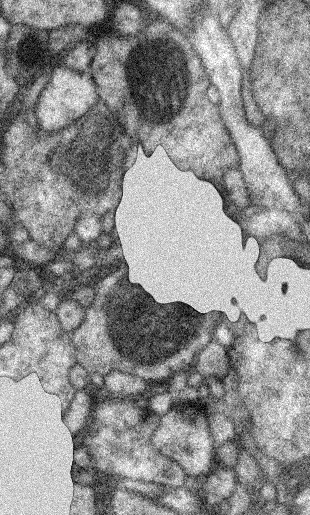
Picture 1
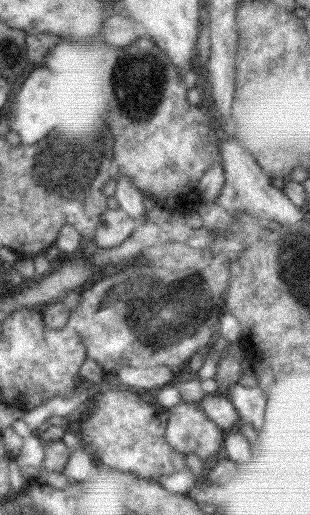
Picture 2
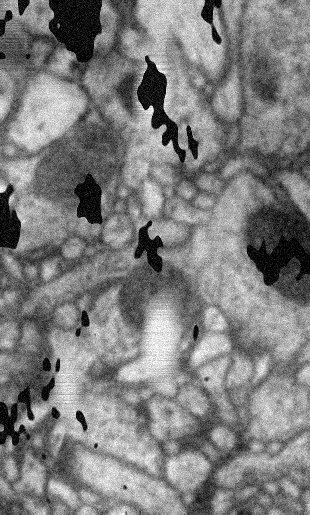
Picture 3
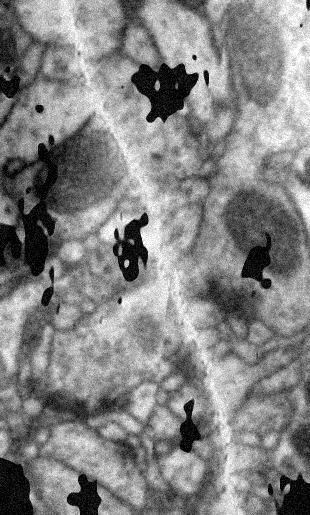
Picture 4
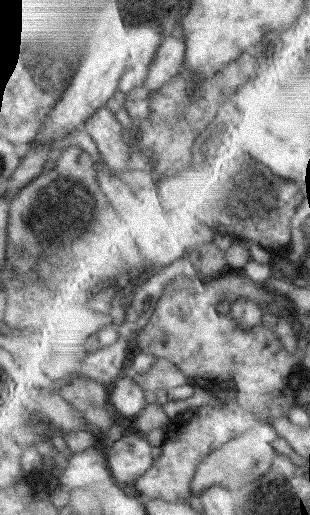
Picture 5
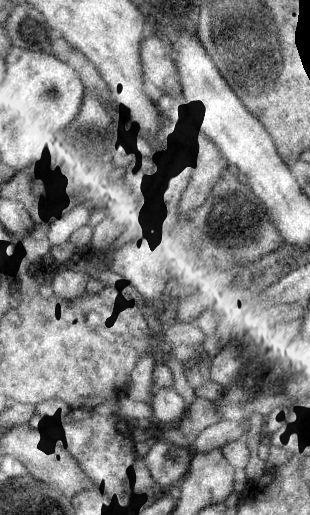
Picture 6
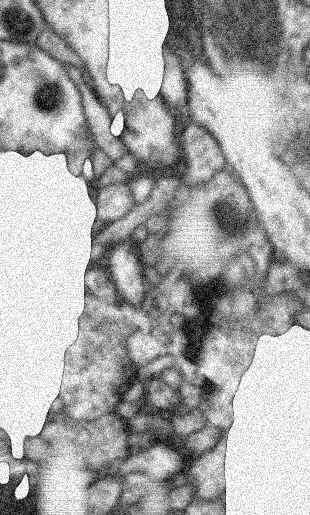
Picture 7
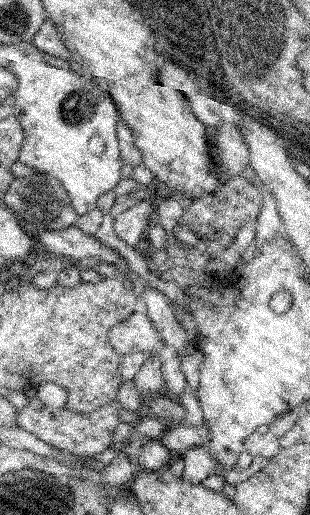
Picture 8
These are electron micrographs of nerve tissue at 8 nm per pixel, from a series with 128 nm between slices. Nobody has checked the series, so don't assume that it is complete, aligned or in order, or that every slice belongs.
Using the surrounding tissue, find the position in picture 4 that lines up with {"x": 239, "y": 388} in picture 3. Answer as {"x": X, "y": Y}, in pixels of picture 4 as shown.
{"x": 233, "y": 383}

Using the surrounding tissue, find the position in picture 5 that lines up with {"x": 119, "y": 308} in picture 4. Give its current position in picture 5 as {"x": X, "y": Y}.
{"x": 179, "y": 281}

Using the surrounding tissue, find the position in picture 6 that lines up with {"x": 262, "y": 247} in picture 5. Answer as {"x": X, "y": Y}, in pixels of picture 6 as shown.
{"x": 54, "y": 230}

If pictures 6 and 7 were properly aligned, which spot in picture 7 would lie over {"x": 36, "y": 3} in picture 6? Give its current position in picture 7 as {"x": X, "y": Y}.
{"x": 31, "y": 2}

